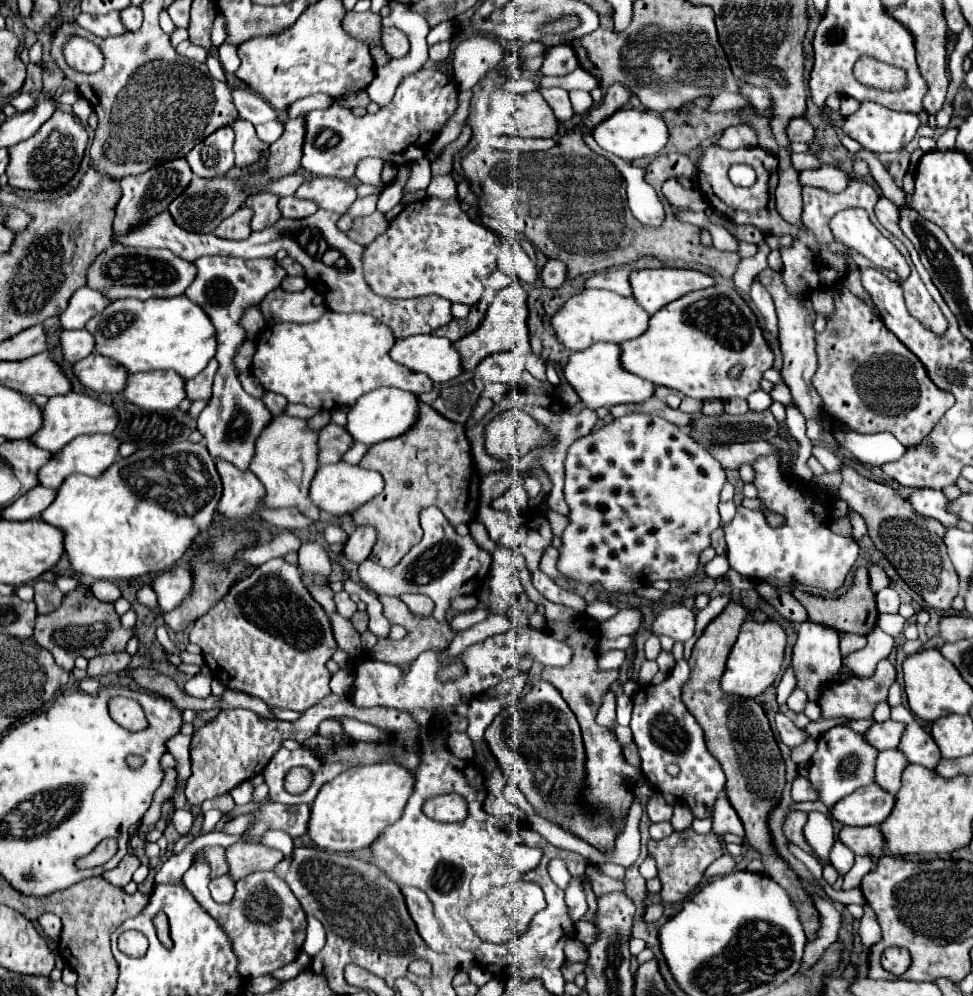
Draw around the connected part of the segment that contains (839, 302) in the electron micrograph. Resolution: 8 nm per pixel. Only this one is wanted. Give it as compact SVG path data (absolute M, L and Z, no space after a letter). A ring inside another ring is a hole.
M839 283L833 287L833 301L835 313L827 319L825 331L817 335L819 365L817 373L813 375L813 387L817 389L817 393L821 393L827 413L861 435L889 431L905 447L917 445L931 433L935 423L955 403L953 395L937 389L931 383L921 361L913 353L909 353L909 349L901 345L901 341L897 341L897 337L893 337L889 329L885 329L883 321L871 311L871 307L865 305L857 295L853 295L845 285Z

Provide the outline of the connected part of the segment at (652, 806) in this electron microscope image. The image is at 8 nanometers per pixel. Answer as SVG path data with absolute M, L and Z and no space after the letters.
M655 791L649 797L647 813L649 813L649 819L652 822L669 821L673 817L673 805L667 805L665 799L663 799L663 795L659 791Z

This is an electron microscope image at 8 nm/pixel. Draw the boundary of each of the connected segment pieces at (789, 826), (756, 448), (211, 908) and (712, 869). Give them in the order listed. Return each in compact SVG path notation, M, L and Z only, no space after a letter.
M793 811L793 813L787 817L783 829L785 829L785 835L787 835L789 841L793 841L795 845L803 847L811 857L815 857L813 849L807 845L805 837L803 837L803 827L805 827L805 823L807 823L807 813L803 813L803 811Z
M747 441L747 443L733 443L733 445L711 445L707 449L725 469L739 469L741 463L753 463L759 455L769 455L777 451L783 455L783 451L775 449L767 441Z
M199 855L183 875L185 887L195 895L209 915L221 921L229 933L233 949L239 957L239 973L245 980L273 972L297 959L305 939L307 923L297 897L281 877L277 877L273 871L247 875L239 881L235 897L227 905L219 905L211 899L208 889L210 880L209 862L203 855Z
M723 855L723 857L719 857L715 863L711 863L709 867L707 867L707 871L705 871L705 877L719 877L719 875L729 875L729 873L733 873L733 869L735 869L735 861L733 861L733 857L731 855Z

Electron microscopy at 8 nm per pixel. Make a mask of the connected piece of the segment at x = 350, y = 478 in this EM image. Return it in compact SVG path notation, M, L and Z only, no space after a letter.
M339 461L335 465L321 465L317 469L317 475L311 483L311 501L331 515L349 515L357 507L365 505L373 497L377 497L383 489L383 477L381 473L375 473L371 469L363 469L359 465L351 465L345 461Z

